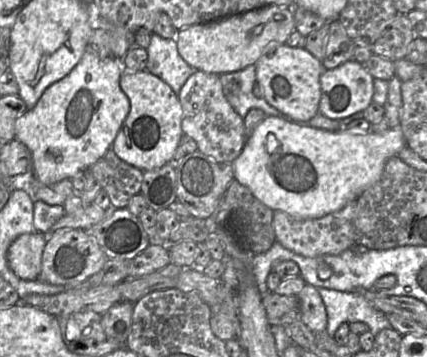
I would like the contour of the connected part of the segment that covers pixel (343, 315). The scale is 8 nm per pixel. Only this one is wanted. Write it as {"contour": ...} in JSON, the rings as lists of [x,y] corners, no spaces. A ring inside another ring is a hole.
{"contour":[[[327,288],[318,291],[328,315],[326,331],[333,338],[342,323],[363,322],[375,336],[391,327],[387,315],[374,308],[362,293]]]}

